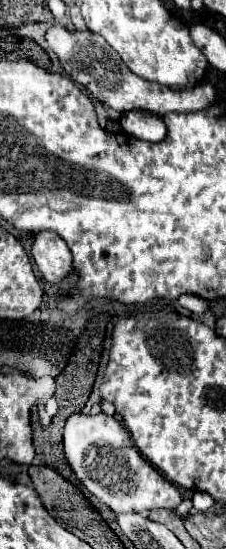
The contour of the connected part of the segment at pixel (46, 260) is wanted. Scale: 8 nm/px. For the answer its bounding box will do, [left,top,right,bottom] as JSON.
[32,232,72,286]

